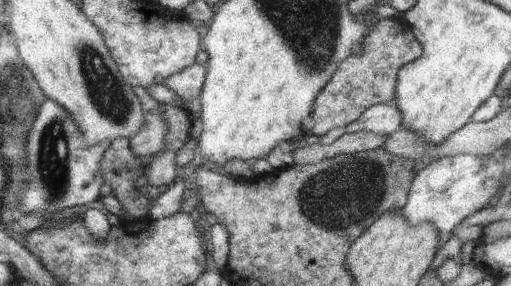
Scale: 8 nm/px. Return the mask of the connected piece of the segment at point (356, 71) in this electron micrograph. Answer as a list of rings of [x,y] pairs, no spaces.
[[[403,16],[377,21],[376,26],[363,38],[362,53],[345,58],[316,97],[311,112],[314,126],[310,134],[324,136],[332,128],[348,126],[371,106],[394,102],[399,68],[416,60],[422,51],[422,45]]]

